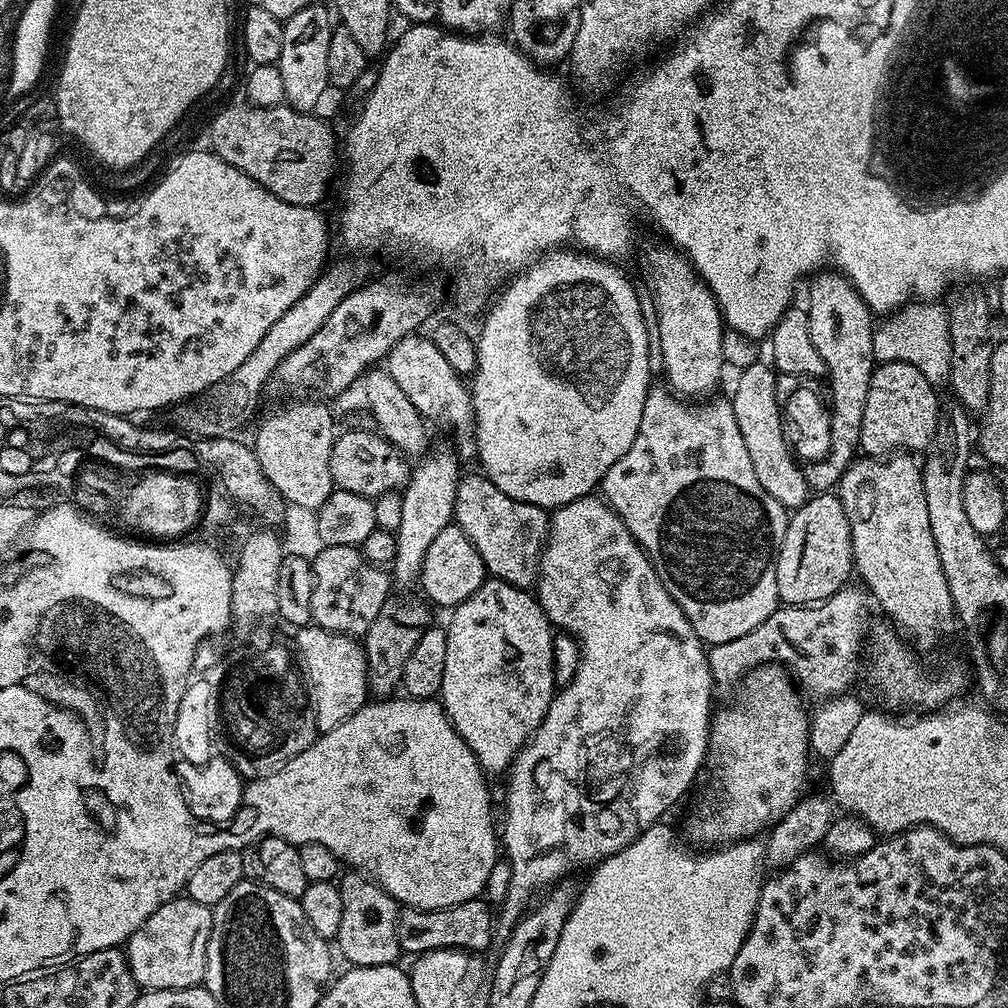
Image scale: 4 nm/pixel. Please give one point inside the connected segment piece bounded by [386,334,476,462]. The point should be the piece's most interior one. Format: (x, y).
(439, 393)

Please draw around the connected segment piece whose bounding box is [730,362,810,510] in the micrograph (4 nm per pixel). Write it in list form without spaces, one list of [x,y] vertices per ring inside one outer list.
[[[754,363],[737,375],[740,377],[736,380],[736,389],[730,393],[732,409],[734,418],[738,418],[738,430],[742,430],[742,438],[746,441],[750,462],[754,462],[754,474],[758,474],[758,482],[762,482],[762,490],[766,490],[770,498],[778,498],[784,508],[795,510],[808,501],[810,489],[804,477],[804,468],[798,463],[784,436],[777,373],[767,363],[764,364]]]

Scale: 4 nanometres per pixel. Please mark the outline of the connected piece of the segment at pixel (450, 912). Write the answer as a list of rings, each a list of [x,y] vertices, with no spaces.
[[[483,899],[462,902],[449,908],[400,908],[398,918],[398,942],[405,953],[419,954],[439,948],[458,948],[477,954],[492,944],[494,912],[484,905]]]

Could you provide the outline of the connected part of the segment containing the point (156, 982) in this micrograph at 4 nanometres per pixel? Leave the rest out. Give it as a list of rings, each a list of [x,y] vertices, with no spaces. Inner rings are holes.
[[[177,898],[158,906],[126,945],[128,965],[141,989],[161,992],[203,985],[206,954],[212,929],[212,908],[202,902]]]

